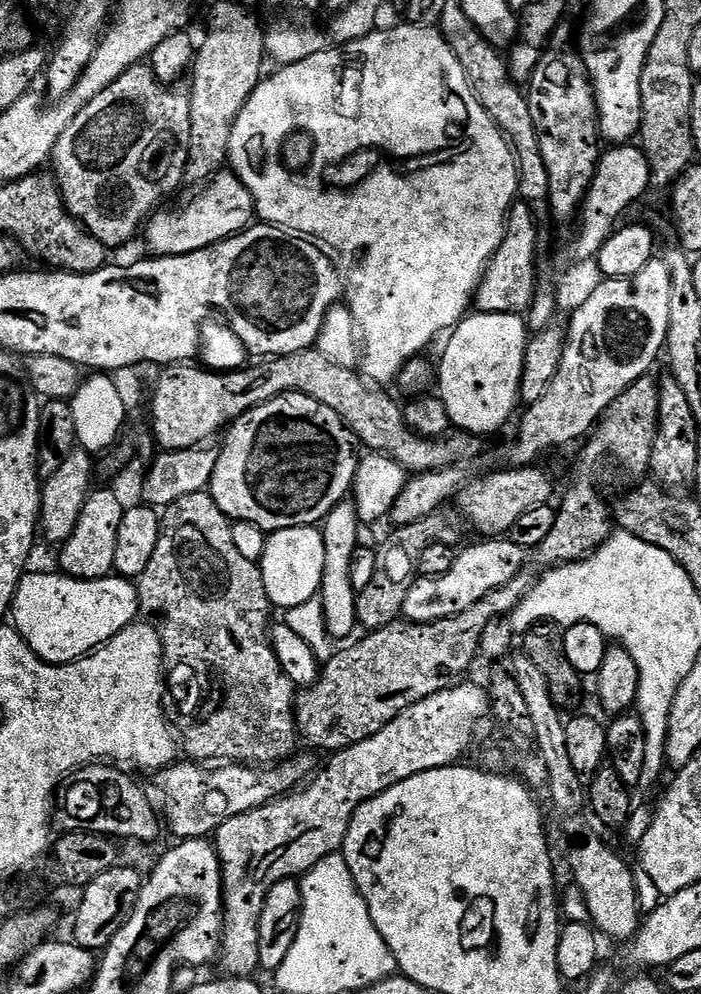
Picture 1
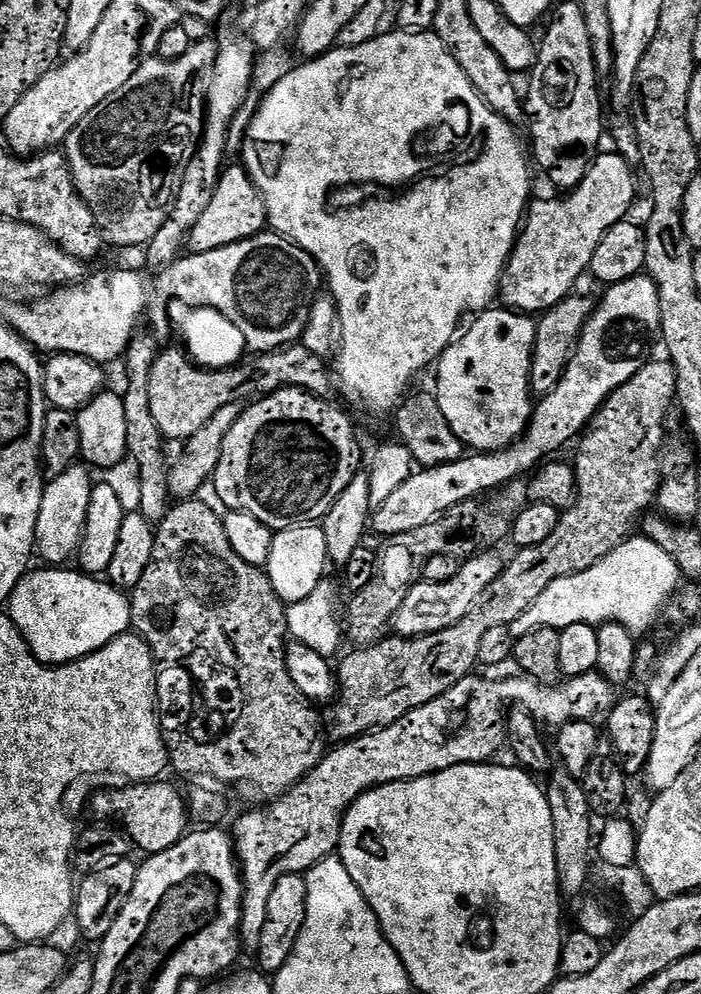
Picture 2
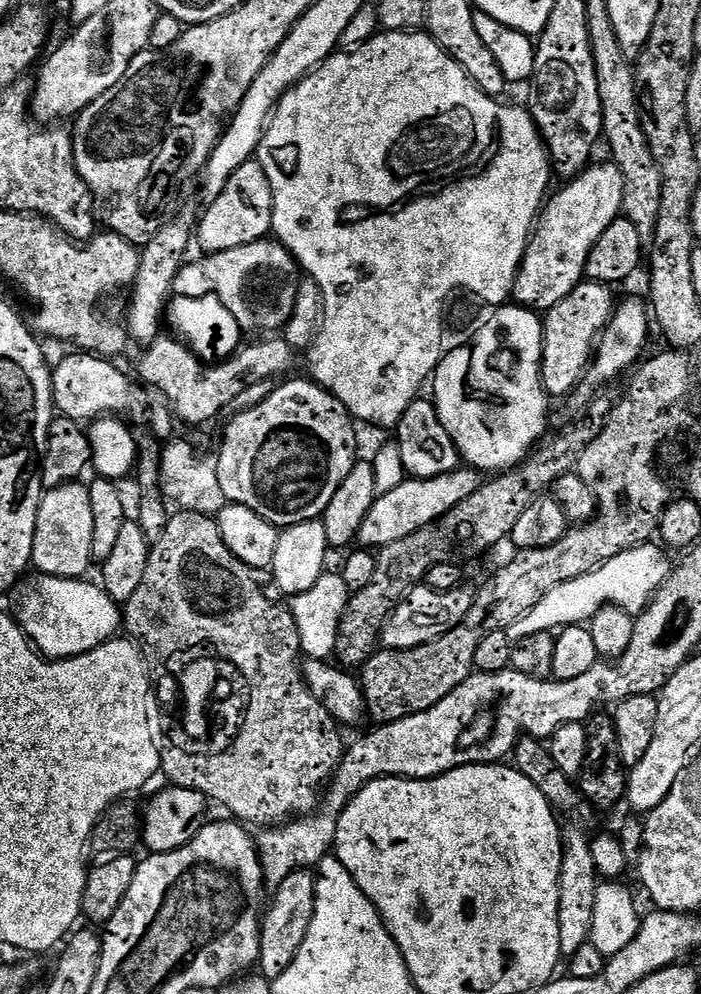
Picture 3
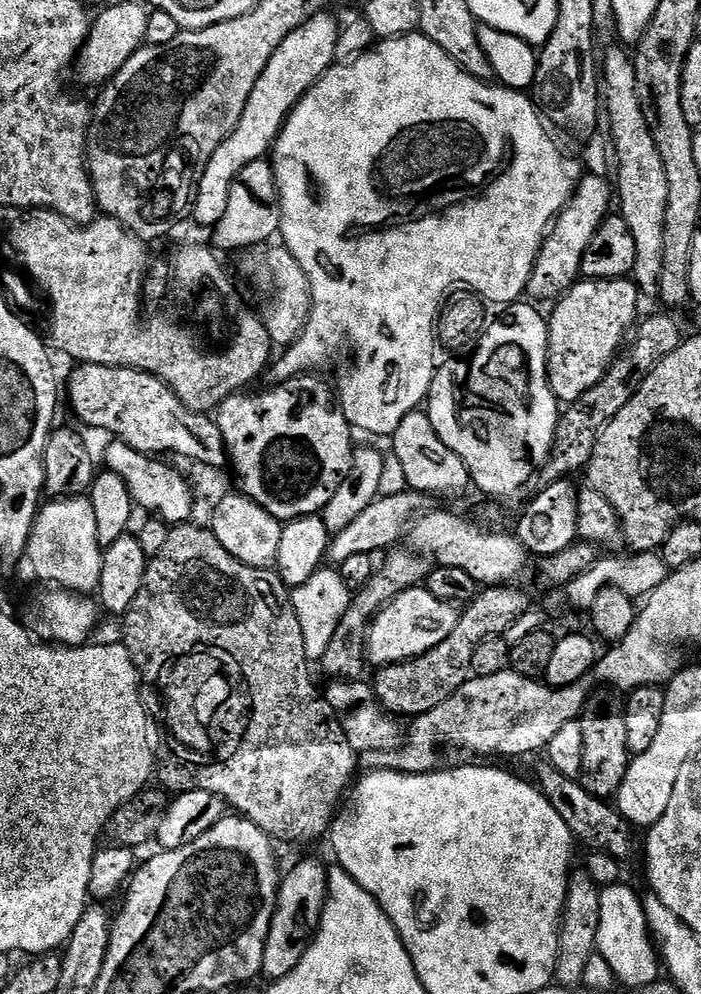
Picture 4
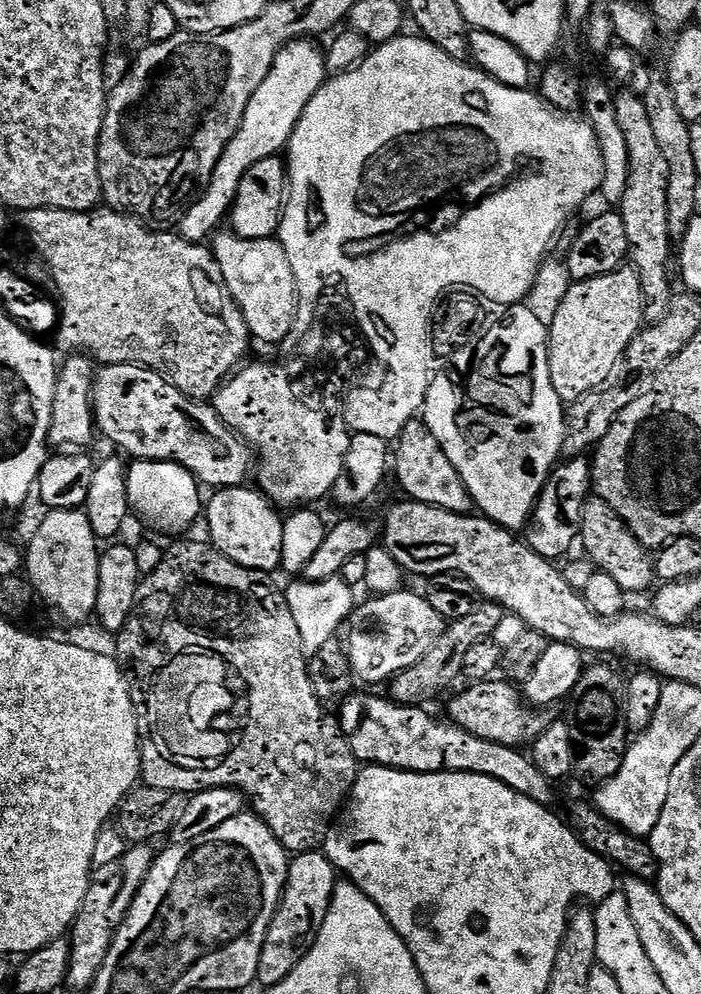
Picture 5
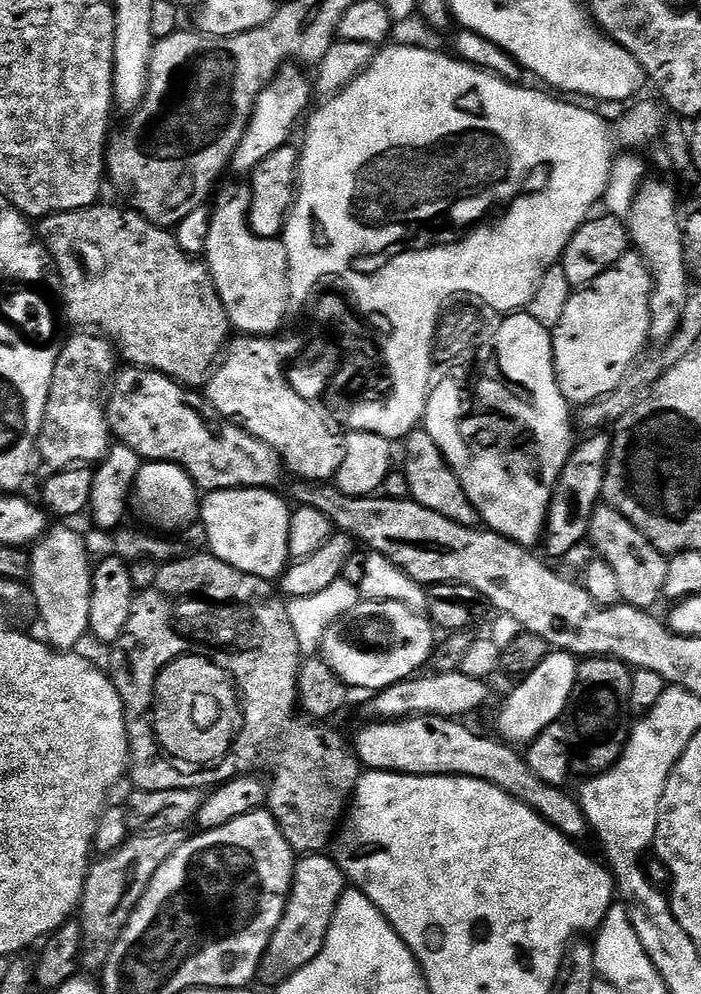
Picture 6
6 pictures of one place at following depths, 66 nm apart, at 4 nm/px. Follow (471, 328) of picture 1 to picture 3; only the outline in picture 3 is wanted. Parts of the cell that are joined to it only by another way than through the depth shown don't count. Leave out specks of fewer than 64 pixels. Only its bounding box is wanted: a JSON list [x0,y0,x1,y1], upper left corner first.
[434,306,550,474]

